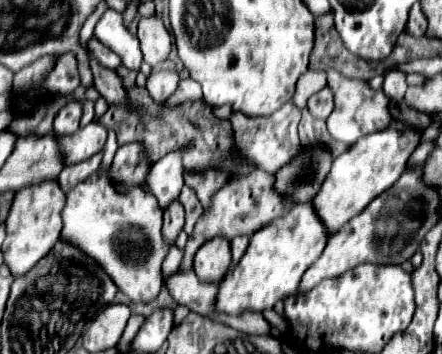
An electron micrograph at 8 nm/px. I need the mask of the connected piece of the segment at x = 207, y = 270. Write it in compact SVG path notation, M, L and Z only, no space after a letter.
M214 237L210 243L204 243L194 257L194 273L198 279L208 283L220 283L228 273L232 263L230 241L224 237Z

